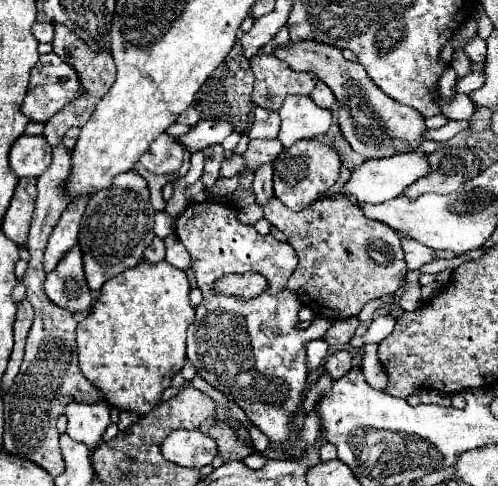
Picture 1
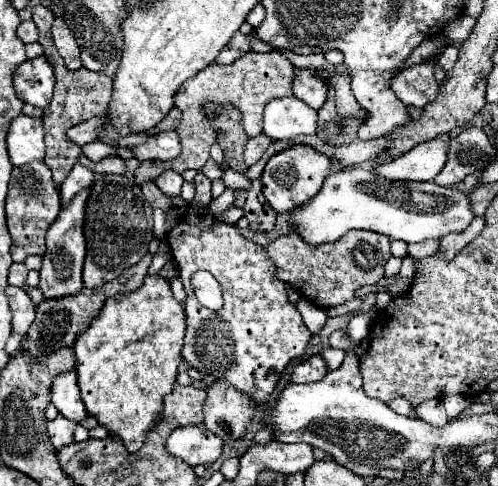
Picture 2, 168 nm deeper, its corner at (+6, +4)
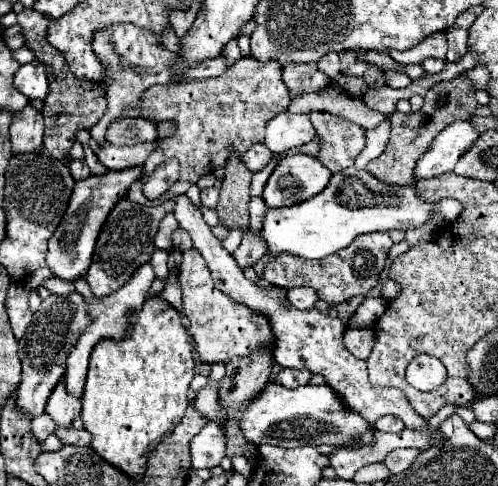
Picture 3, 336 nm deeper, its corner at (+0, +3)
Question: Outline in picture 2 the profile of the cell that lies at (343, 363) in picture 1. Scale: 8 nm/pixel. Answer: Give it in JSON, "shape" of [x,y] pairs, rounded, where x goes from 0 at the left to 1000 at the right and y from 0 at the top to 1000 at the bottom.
{"shape":[[[624,730],[620,739],[612,739],[608,747],[600,747],[588,767],[584,767],[584,784],[588,788],[620,788],[620,784],[645,784],[653,776],[653,743],[645,739],[645,730]]]}

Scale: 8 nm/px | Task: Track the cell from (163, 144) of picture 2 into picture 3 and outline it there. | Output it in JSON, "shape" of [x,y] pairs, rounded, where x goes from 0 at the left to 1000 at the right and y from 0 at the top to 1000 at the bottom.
{"shape":[[[291,292],[279,300],[231,300],[231,296],[203,296],[195,309],[195,325],[203,337],[211,337],[219,350],[247,350],[247,346],[271,346],[287,342],[291,329],[303,321],[307,305],[319,296],[311,292]]]}

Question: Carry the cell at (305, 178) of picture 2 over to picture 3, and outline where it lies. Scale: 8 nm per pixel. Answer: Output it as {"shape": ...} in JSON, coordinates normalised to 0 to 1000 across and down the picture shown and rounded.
{"shape":[[[588,317],[568,325],[540,362],[528,412],[536,428],[568,428],[604,420],[637,403],[661,379],[665,354],[620,317]]]}

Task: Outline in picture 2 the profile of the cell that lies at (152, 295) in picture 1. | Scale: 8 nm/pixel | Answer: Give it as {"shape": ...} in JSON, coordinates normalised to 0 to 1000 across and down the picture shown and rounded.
{"shape":[[[295,570],[275,599],[211,619],[203,652],[147,710],[175,854],[219,883],[259,932],[283,924],[295,887],[323,862],[327,817],[347,805],[359,751],[367,747],[367,648],[367,628],[347,611],[339,578],[331,570]]]}

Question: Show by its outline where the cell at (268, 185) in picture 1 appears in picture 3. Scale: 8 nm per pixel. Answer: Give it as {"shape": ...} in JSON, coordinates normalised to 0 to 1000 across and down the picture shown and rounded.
{"shape":[[[496,465],[484,506],[468,519],[468,531],[476,535],[480,551],[492,551],[492,547],[508,547],[532,519],[536,519],[536,502],[528,498],[524,477],[508,477],[504,465]]]}

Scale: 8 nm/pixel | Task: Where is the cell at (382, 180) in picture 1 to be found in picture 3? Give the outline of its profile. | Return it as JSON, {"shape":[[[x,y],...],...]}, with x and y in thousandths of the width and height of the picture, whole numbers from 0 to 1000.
{"shape":[[[938,247],[898,259],[882,280],[873,280],[849,325],[841,325],[829,366],[878,366],[910,354],[918,325],[958,288],[958,280],[958,267]]]}

